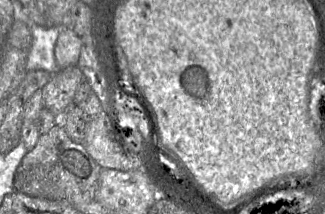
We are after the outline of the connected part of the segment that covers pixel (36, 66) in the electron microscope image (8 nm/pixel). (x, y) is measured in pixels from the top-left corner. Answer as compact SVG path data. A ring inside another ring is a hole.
M28 19L26 25L32 34L32 46L27 57L26 70L45 70L50 74L58 72L61 68L56 62L54 48L61 27L44 28Z

